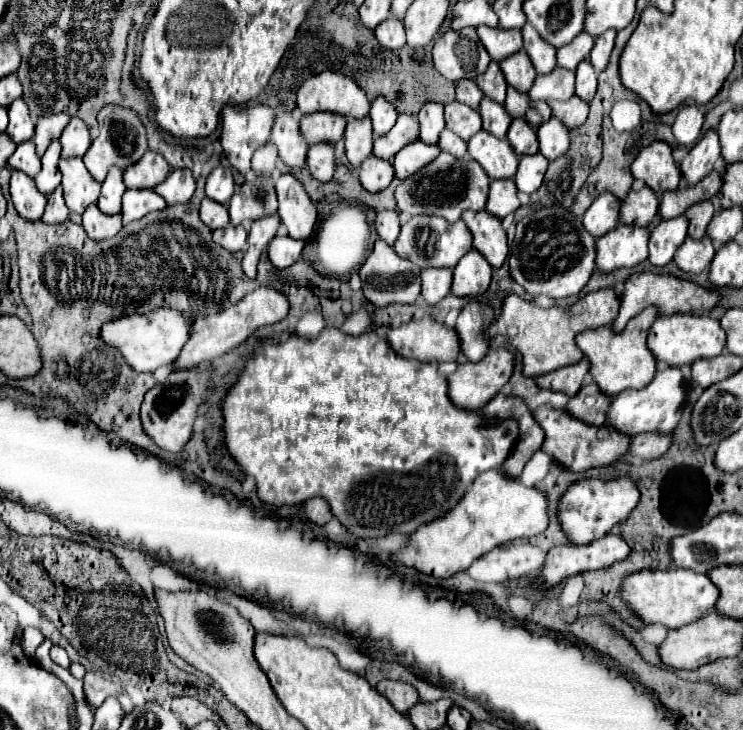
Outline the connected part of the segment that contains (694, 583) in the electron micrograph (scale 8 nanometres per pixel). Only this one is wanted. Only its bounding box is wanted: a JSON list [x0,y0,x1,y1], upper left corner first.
[621,568,719,628]

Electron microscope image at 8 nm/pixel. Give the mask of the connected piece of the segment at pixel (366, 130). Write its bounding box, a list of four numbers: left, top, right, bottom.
[345,118,373,166]

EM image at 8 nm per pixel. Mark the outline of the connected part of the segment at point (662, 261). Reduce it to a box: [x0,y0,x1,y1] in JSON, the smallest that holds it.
[649,216,689,266]

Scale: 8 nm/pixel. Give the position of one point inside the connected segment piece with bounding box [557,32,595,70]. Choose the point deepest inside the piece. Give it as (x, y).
(569, 56)

